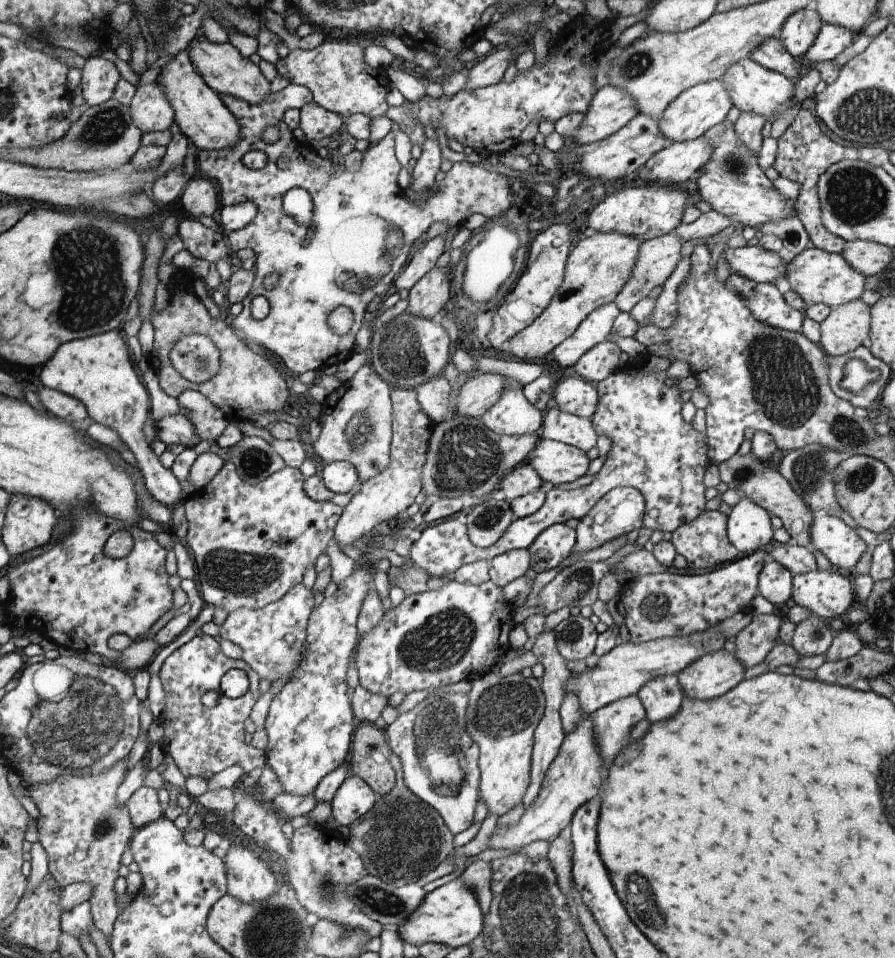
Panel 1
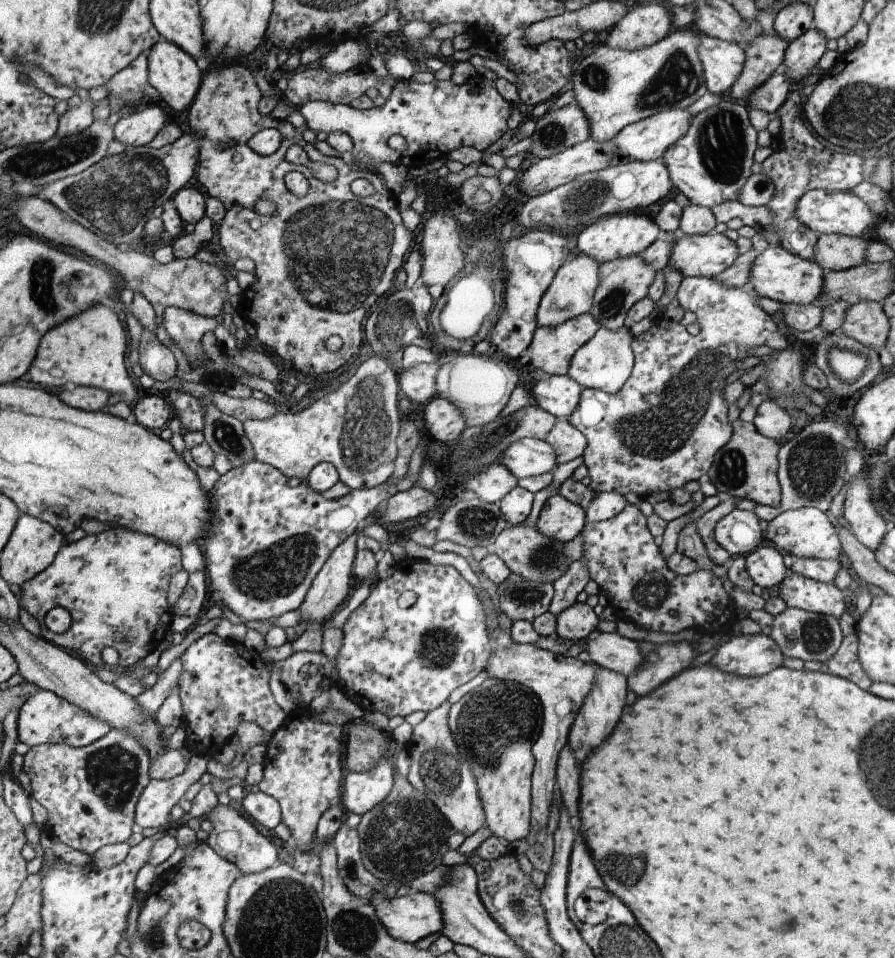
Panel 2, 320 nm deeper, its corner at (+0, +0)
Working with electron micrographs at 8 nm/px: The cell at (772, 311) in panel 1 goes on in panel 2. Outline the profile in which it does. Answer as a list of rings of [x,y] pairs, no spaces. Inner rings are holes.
[[[684,277],[678,292],[679,304],[698,317],[698,334],[693,336],[681,323],[655,315],[649,330],[634,336],[635,366],[623,388],[616,394],[600,389],[583,389],[578,408],[566,419],[586,434],[583,464],[588,467],[592,478],[589,488],[595,494],[604,491],[621,495],[636,492],[641,498],[657,492],[670,494],[708,472],[715,454],[731,440],[734,432],[728,421],[729,406],[723,393],[728,385],[726,378],[736,371],[740,360],[749,356],[750,348],[768,346],[778,351],[789,346],[772,317],[756,304],[756,295],[750,287],[727,288],[726,283],[715,278]]]

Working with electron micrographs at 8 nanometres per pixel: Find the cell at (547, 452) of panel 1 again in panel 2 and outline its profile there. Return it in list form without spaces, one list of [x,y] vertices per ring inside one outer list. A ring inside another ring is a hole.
[[[526,437],[512,444],[500,462],[519,479],[551,472],[556,466],[557,458],[550,443]]]

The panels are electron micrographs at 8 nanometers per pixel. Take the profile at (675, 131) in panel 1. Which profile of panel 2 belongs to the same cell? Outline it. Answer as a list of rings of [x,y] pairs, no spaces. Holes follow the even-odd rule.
[[[676,108],[653,115],[652,117],[640,120],[634,124],[628,125],[621,133],[613,138],[616,147],[619,148],[620,156],[625,161],[649,162],[661,159],[670,146],[674,146],[684,134],[688,134],[691,129],[692,119],[688,108]]]

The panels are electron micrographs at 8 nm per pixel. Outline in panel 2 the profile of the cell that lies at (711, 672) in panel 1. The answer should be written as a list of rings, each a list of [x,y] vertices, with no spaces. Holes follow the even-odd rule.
[[[755,633],[732,636],[718,646],[710,663],[724,672],[740,676],[762,676],[782,667],[785,656],[771,635]]]

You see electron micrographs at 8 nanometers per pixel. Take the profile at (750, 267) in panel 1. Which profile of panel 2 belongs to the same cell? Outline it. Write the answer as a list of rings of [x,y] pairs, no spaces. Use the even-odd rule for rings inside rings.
[[[680,229],[674,233],[674,244],[672,244],[672,254],[668,265],[678,272],[682,272],[684,277],[719,277],[724,270],[735,264],[738,256],[736,243],[723,233],[713,233],[698,236],[686,236]]]

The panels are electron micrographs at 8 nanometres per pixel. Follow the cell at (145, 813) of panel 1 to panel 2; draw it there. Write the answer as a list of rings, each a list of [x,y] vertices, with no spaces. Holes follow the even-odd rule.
[[[192,753],[188,766],[181,775],[171,779],[152,779],[143,790],[135,809],[137,830],[148,827],[163,830],[164,824],[168,822],[170,810],[186,794],[186,790],[200,780],[202,774],[206,772],[206,764],[210,759],[208,755]]]

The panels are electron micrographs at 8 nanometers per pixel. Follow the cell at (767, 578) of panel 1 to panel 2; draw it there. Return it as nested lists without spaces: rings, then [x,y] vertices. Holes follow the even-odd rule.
[[[759,546],[745,556],[746,570],[755,584],[764,590],[780,584],[790,569],[784,565],[782,554],[776,547]]]

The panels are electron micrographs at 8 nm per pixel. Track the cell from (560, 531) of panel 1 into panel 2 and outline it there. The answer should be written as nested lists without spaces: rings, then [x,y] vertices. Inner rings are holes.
[[[552,495],[542,507],[537,529],[547,537],[568,542],[583,532],[587,513],[562,495]]]

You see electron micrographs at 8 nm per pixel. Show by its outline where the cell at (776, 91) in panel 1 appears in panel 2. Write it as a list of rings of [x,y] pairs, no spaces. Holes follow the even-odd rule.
[[[705,34],[699,48],[707,91],[727,97],[744,70],[745,50],[738,43],[726,42]]]

